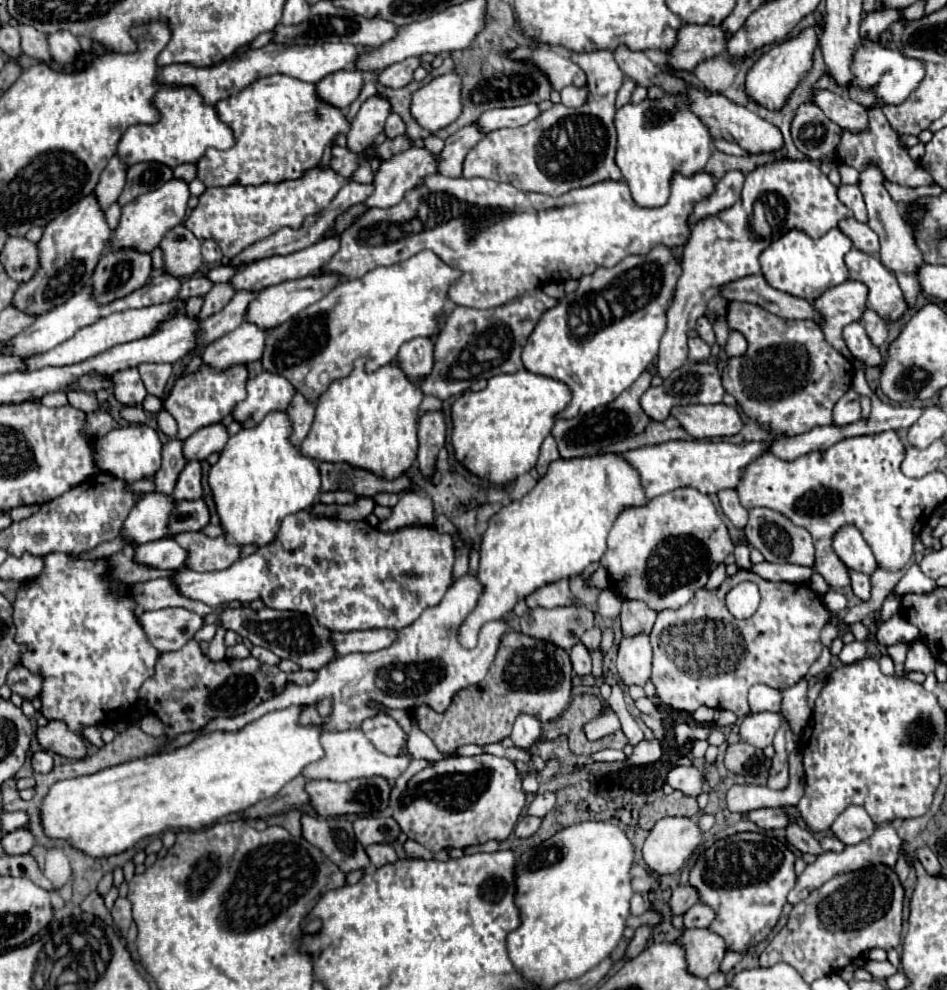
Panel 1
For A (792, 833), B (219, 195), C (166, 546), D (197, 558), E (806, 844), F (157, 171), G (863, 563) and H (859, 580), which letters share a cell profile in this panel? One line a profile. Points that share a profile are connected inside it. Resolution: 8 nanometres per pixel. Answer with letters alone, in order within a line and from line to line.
A E
B
C
D
F
G
H

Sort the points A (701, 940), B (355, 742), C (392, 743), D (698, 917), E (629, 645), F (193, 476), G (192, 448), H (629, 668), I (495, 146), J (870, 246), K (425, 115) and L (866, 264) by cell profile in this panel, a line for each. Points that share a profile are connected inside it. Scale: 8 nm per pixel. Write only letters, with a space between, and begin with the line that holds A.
A
B
C
D
E H
F
G
I
J
K
L

